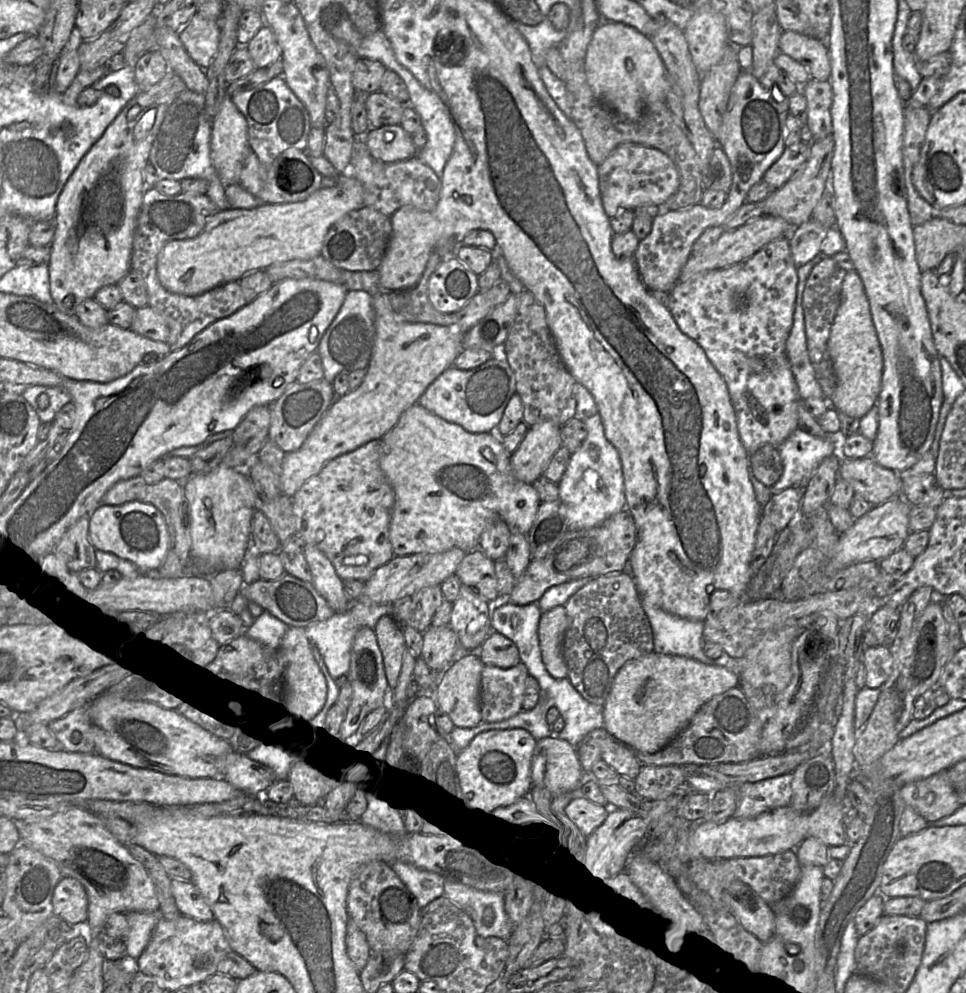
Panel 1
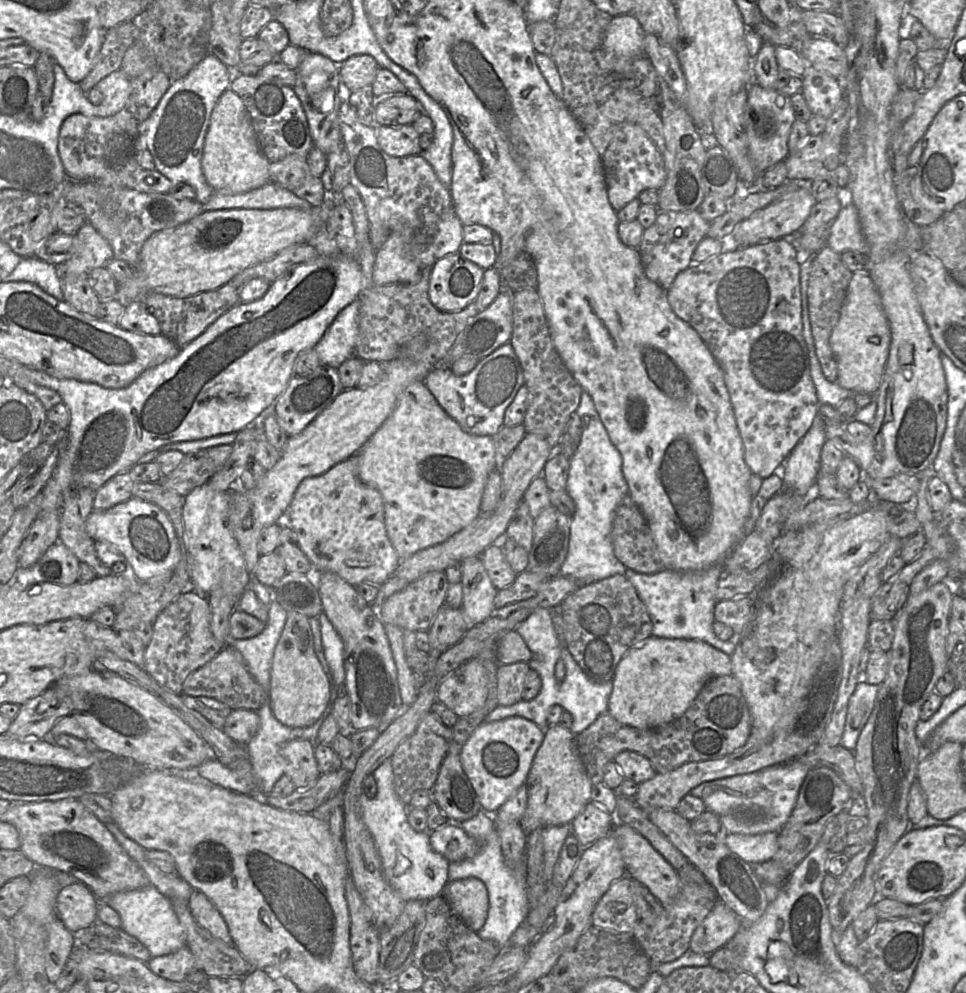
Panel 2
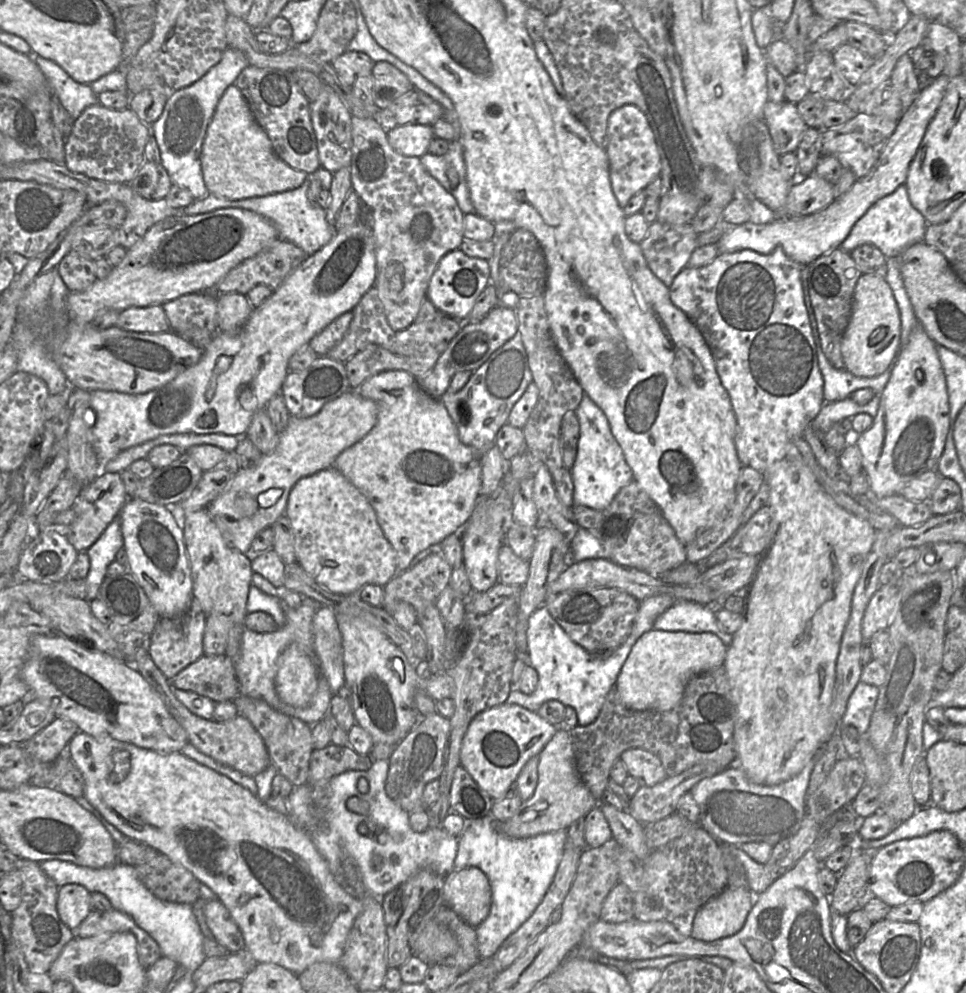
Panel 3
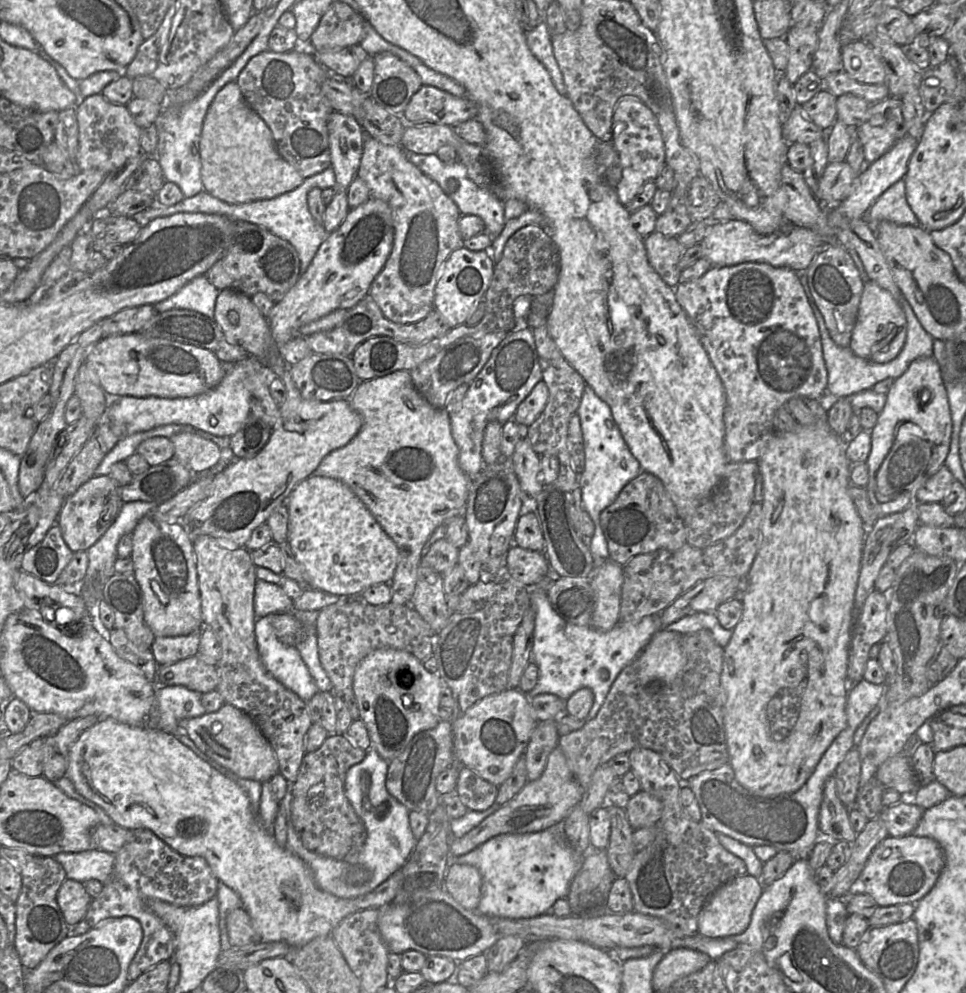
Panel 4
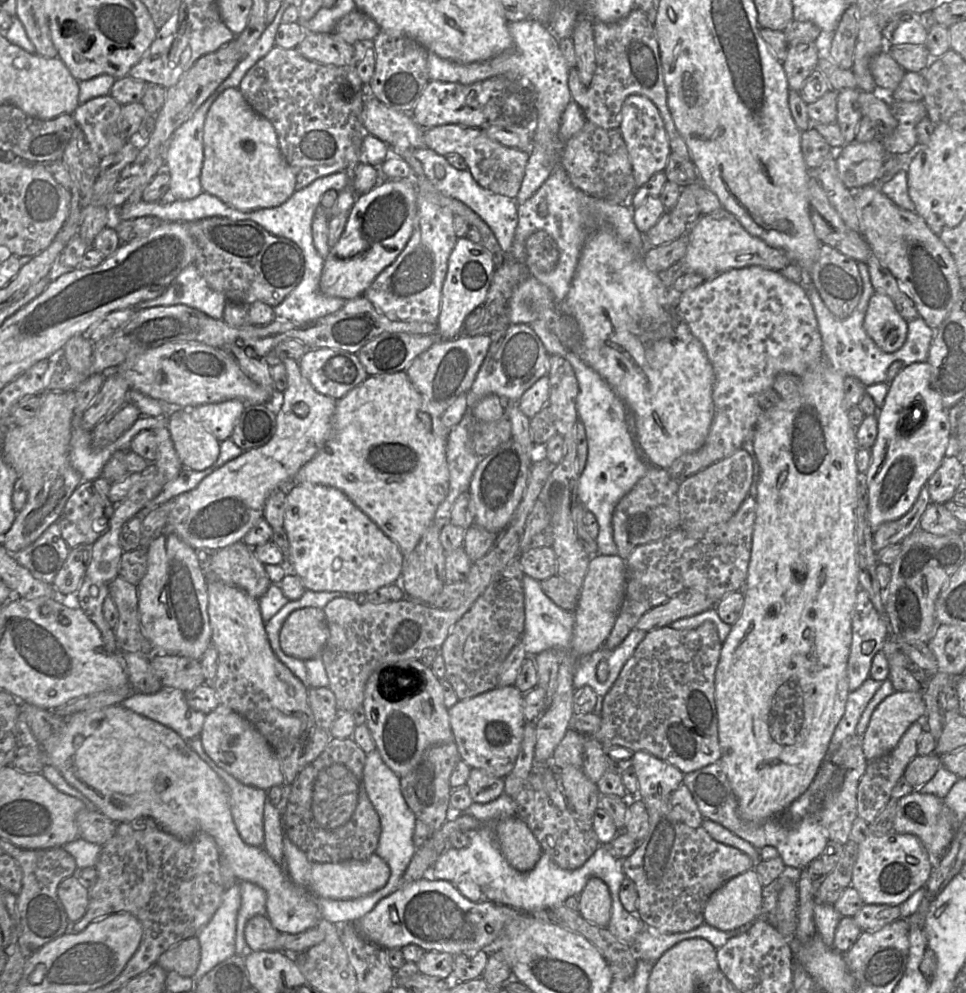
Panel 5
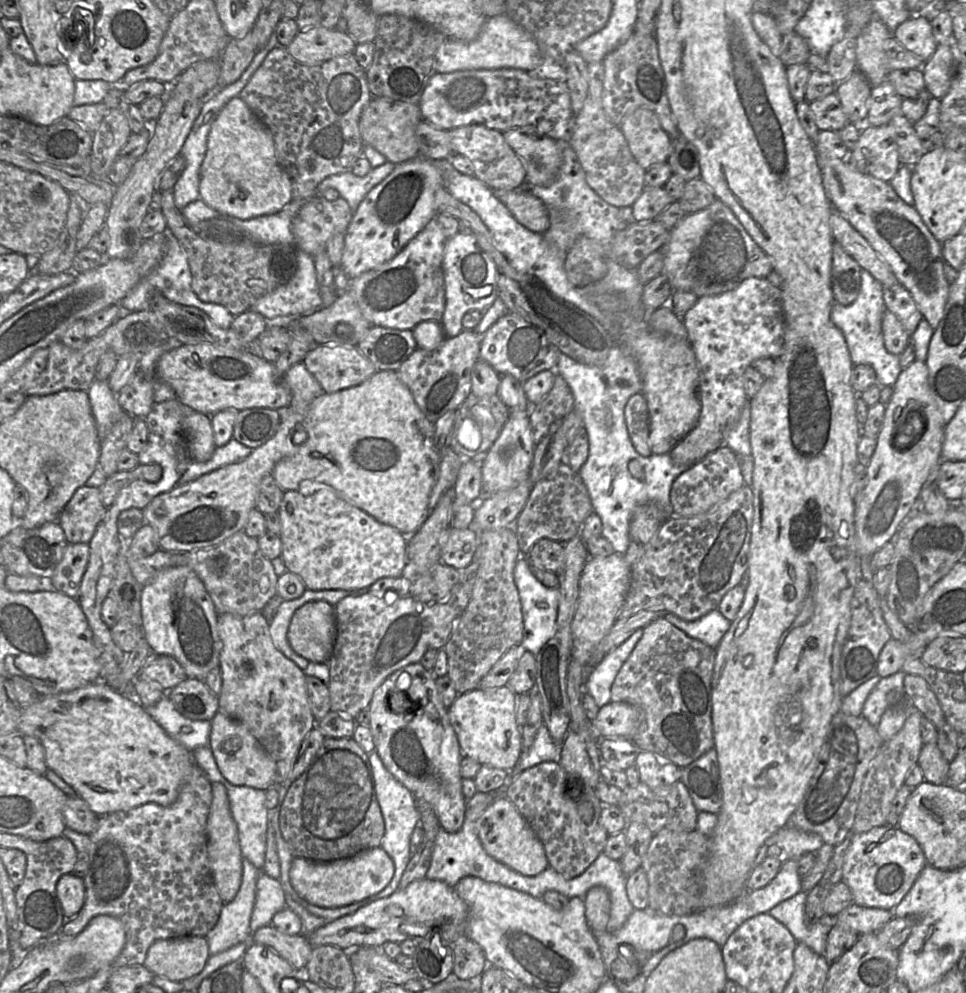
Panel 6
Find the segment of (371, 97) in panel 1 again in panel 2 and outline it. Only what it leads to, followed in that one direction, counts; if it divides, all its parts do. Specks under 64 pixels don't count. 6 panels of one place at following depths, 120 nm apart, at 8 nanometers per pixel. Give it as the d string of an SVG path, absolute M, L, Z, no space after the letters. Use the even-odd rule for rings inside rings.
M407 93L376 100L374 119L381 126L412 125L421 113L420 103Z

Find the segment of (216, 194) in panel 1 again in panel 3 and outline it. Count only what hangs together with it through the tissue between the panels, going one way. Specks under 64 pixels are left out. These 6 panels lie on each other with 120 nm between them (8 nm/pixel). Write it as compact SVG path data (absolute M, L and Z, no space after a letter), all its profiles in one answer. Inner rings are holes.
M228 47L220 61L200 79L187 87L170 91L162 113L150 125L151 134L155 137L160 151L160 163L167 171L171 183L187 188L194 199L203 198L209 193L203 181L200 162L207 127L219 99L248 65L248 59L242 51Z

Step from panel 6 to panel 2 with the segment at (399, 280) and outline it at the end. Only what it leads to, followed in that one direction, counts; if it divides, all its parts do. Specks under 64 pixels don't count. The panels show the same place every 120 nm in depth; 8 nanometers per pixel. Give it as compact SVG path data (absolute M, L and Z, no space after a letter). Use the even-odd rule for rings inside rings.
M346 101L340 106L339 124L349 156L349 181L364 203L370 226L370 239L375 250L378 250L390 232L394 231L401 235L405 252L421 270L432 268L439 259L458 253L464 243L463 224L455 212L449 189L440 182L430 164L420 155L393 157L385 153L378 144L376 127L364 125L354 108Z

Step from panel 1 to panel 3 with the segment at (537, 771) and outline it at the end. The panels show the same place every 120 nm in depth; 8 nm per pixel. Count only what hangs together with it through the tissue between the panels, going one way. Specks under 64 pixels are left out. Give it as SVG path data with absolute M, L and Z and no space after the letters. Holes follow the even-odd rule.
M558 726L552 739L538 756L538 783L533 795L522 803L513 817L503 823L497 823L497 829L507 837L527 838L567 829L574 821L585 817L598 805L579 775L567 728Z

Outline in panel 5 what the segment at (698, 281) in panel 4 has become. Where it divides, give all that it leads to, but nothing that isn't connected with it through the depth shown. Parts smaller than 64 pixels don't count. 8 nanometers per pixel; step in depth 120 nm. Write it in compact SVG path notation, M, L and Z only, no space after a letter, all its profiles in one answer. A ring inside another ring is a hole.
M750 266L721 273L682 292L678 311L692 335L703 345L714 372L714 413L707 438L698 450L683 454L666 469L673 479L680 482L731 456L742 449L747 440L752 440L754 429L763 412L758 404L759 394L773 388L778 374L788 373L800 378L824 358L824 352L815 312L803 285L786 279L777 271Z

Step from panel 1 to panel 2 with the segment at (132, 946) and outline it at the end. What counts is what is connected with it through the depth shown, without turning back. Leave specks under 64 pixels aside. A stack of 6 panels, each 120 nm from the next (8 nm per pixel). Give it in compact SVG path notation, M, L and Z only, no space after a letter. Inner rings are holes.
M146 887L118 892L101 901L117 911L121 928L137 938L149 951L151 957L173 953L186 946L185 930L179 922L171 901L156 887Z

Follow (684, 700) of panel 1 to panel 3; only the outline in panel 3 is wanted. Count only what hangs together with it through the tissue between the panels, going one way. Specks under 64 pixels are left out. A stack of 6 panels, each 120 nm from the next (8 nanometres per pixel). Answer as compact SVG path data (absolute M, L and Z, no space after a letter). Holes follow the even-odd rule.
M651 629L633 645L614 688L629 709L669 711L681 700L689 680L702 672L724 666L727 647L713 633Z

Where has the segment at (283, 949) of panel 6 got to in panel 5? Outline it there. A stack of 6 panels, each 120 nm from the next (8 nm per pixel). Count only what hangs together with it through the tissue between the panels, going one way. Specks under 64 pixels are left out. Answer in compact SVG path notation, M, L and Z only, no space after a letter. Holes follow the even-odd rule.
M257 915L249 919L244 934L248 951L283 951L282 934L273 927L266 915Z

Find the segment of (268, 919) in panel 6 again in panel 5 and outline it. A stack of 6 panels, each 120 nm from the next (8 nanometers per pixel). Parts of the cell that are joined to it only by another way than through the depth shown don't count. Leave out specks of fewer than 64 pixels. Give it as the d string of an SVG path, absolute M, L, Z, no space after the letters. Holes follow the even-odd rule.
M239 881L241 891L241 905L236 922L235 955L245 956L248 946L245 940L245 926L249 919L266 913L266 891L260 886L248 882Z

